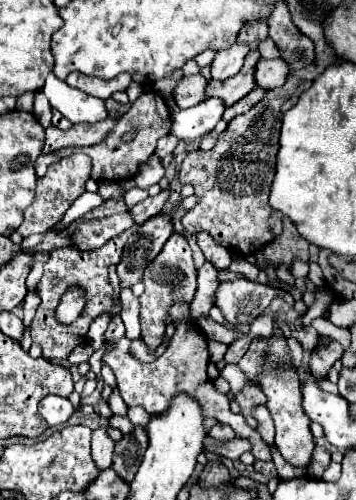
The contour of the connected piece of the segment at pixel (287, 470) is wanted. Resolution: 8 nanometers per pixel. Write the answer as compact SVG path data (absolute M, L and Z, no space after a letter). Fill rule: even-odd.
M273 449L271 453L273 453L273 461L275 461L275 465L277 465L277 471L279 471L279 478L281 480L301 478L304 476L304 470L295 468L287 463L285 459L281 459L281 455L279 455L277 449Z

